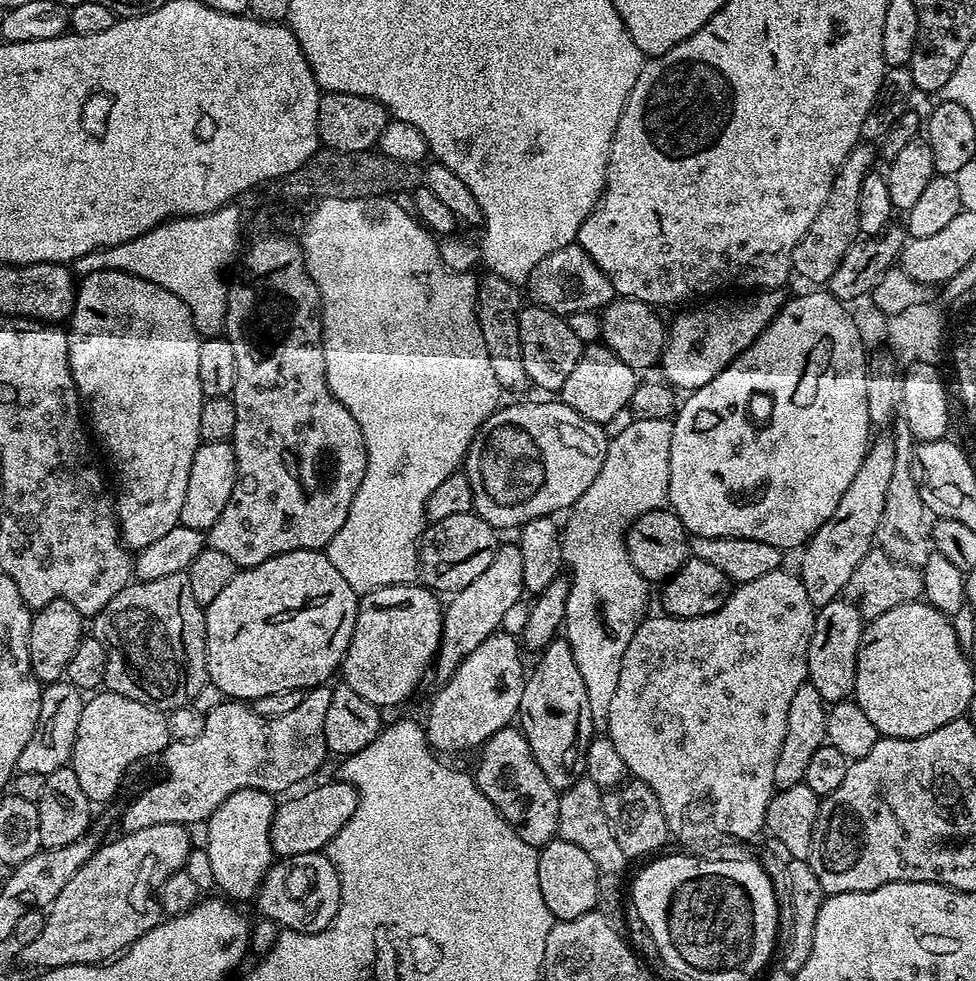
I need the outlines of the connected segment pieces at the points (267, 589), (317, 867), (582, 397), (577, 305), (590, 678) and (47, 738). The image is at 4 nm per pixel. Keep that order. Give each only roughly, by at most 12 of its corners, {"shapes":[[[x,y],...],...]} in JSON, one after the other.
{"shapes":[[[314,548],[237,571],[204,608],[211,687],[327,685],[357,592]],[[324,852],[276,862],[260,885],[261,917],[321,932],[340,909]],[[589,343],[558,398],[608,426],[627,409],[637,369]],[[567,244],[526,281],[531,303],[562,317],[617,299],[610,278]],[[629,419],[567,513],[562,632],[596,726],[650,584],[629,524],[669,507],[672,420]],[[43,685],[42,710],[16,766],[49,776],[69,767],[86,696]]]}

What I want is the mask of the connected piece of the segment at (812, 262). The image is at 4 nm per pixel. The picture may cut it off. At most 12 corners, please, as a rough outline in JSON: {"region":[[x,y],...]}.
{"region":[[853,148],[792,255],[795,275],[827,285],[861,235],[872,152]]}

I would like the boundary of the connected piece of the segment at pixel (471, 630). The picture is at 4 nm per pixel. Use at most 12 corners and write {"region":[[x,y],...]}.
{"region":[[522,554],[494,560],[444,608],[434,672],[454,674],[526,589]]}

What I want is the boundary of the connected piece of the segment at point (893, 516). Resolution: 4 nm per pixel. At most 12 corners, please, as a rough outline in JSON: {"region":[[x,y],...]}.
{"region":[[894,432],[894,478],[876,544],[923,569],[934,555],[928,507],[912,473],[914,441]]}

